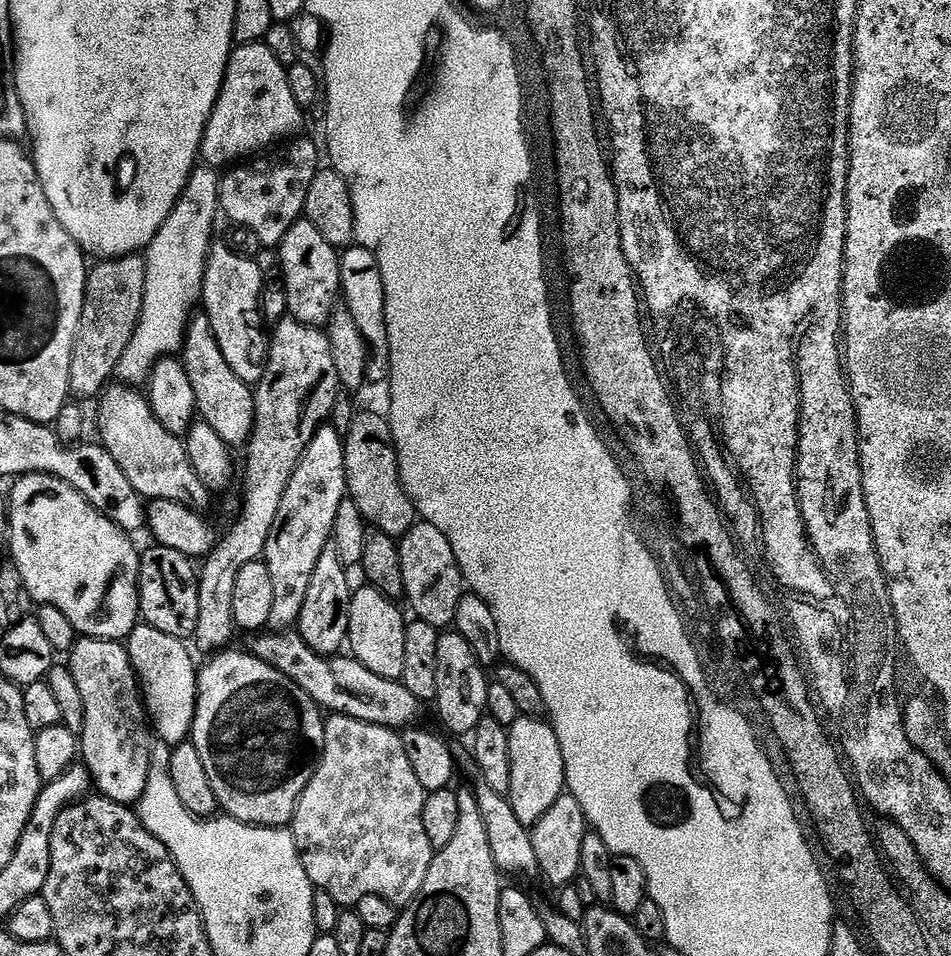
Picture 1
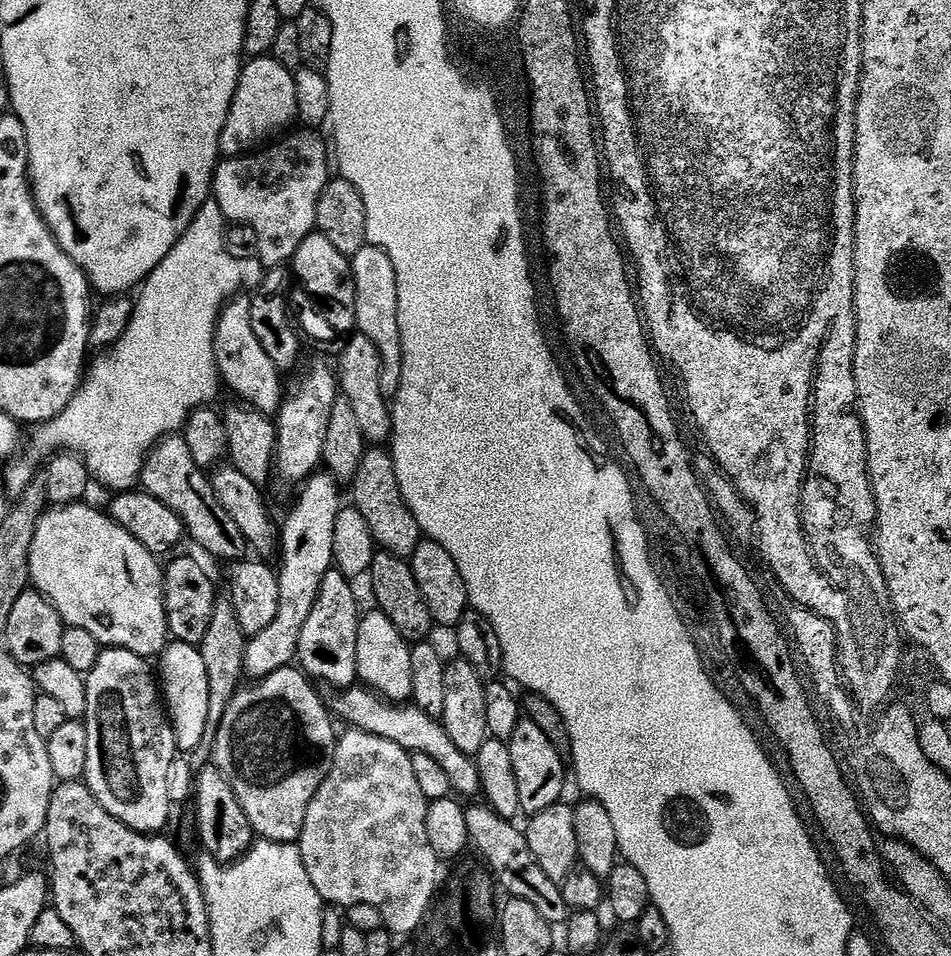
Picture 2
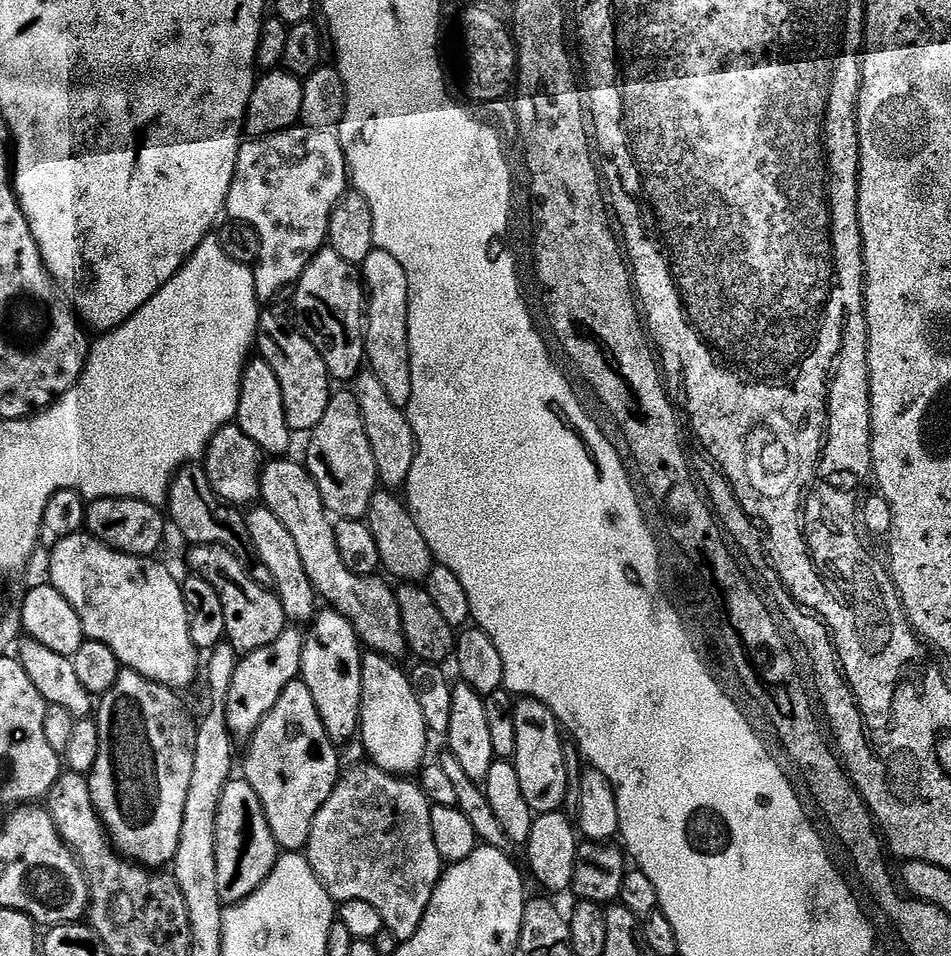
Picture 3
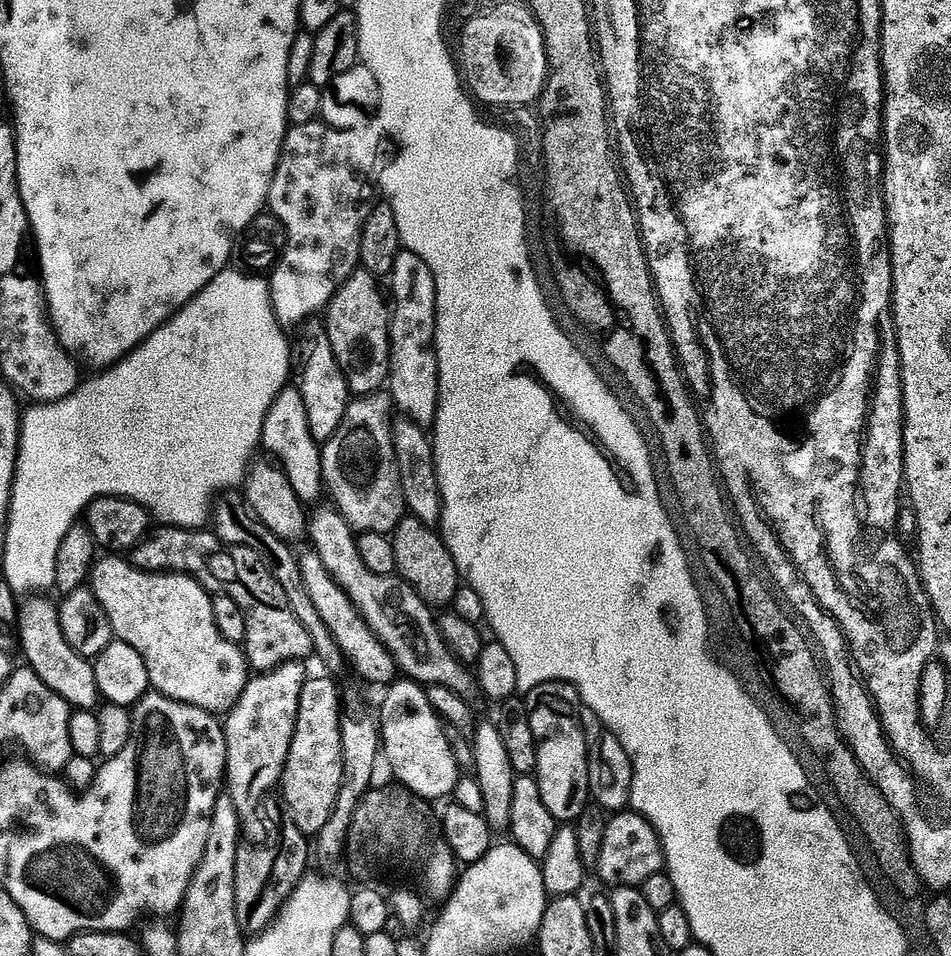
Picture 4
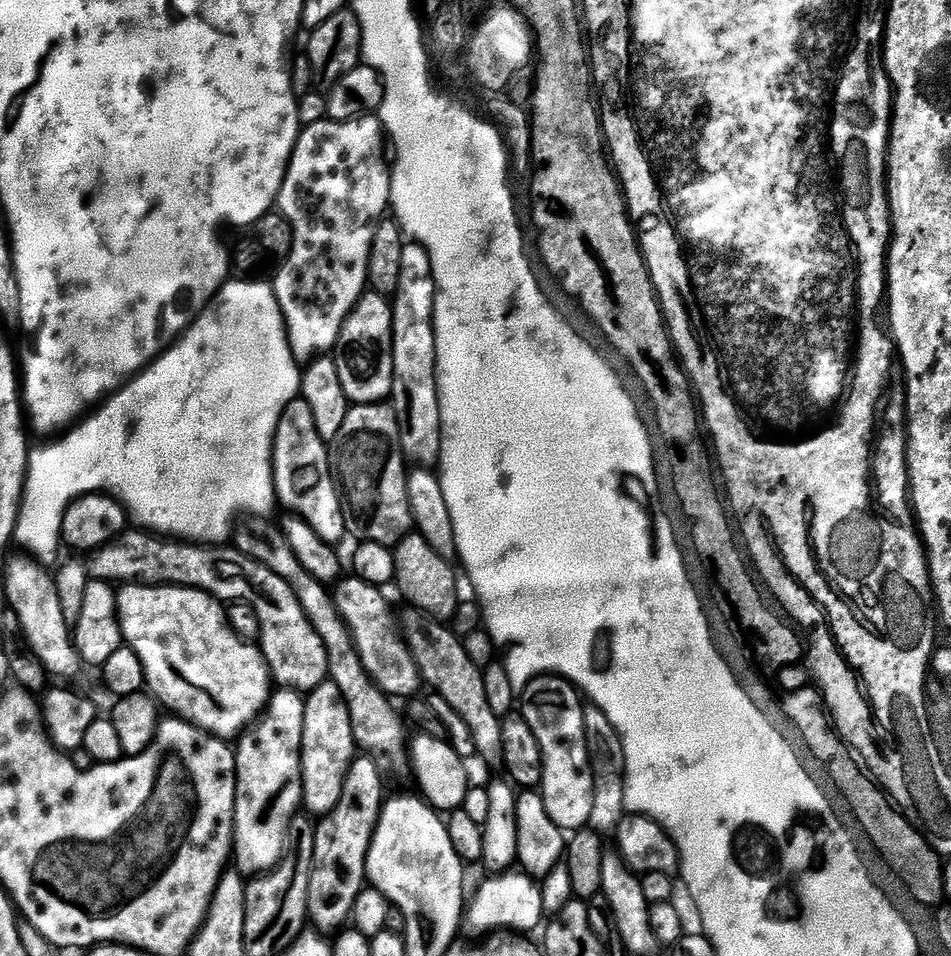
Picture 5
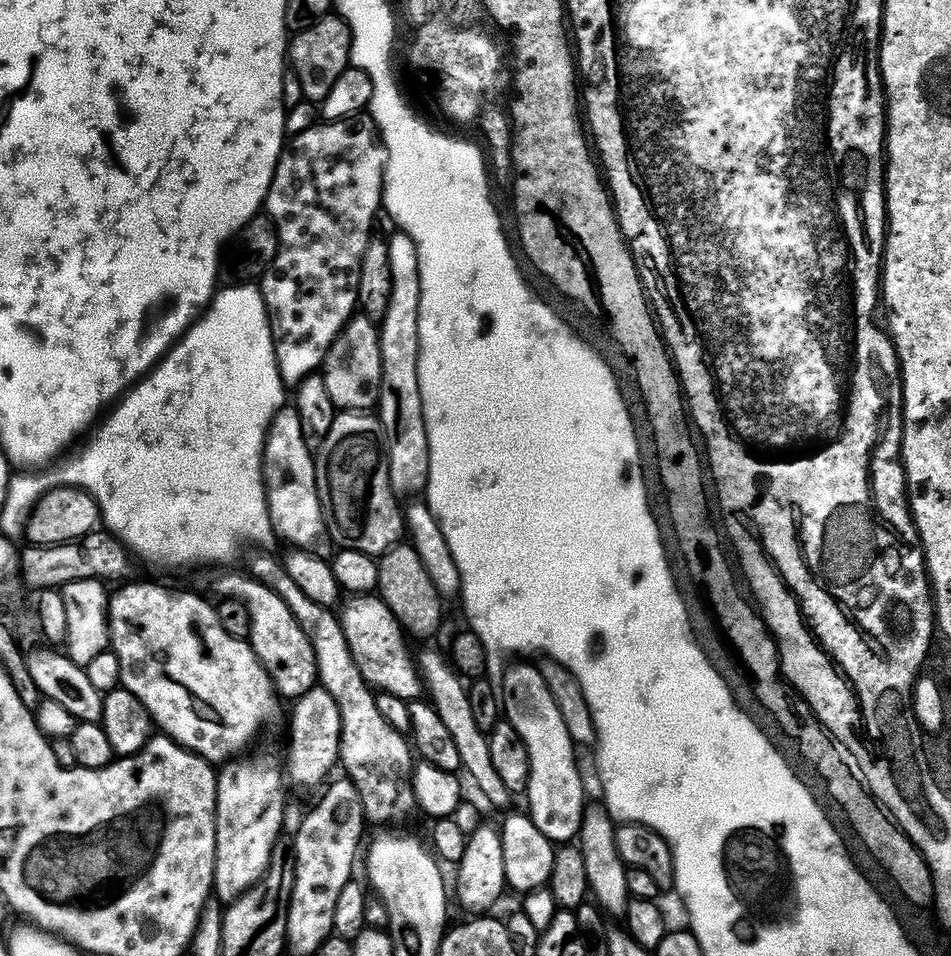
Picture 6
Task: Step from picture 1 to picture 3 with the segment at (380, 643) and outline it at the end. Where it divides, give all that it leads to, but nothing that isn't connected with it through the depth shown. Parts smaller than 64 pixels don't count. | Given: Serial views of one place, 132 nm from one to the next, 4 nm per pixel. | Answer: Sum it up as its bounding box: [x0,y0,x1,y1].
[359,650,430,773]

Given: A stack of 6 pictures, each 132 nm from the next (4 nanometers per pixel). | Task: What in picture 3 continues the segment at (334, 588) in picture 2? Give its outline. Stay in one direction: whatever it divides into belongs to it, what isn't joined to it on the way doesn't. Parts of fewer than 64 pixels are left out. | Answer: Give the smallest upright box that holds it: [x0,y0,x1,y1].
[299,606,362,746]

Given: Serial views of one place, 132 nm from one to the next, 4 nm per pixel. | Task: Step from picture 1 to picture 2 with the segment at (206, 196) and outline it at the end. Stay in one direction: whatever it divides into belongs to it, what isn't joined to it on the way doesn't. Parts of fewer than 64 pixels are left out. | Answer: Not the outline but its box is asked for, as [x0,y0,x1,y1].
[32,198,226,494]

